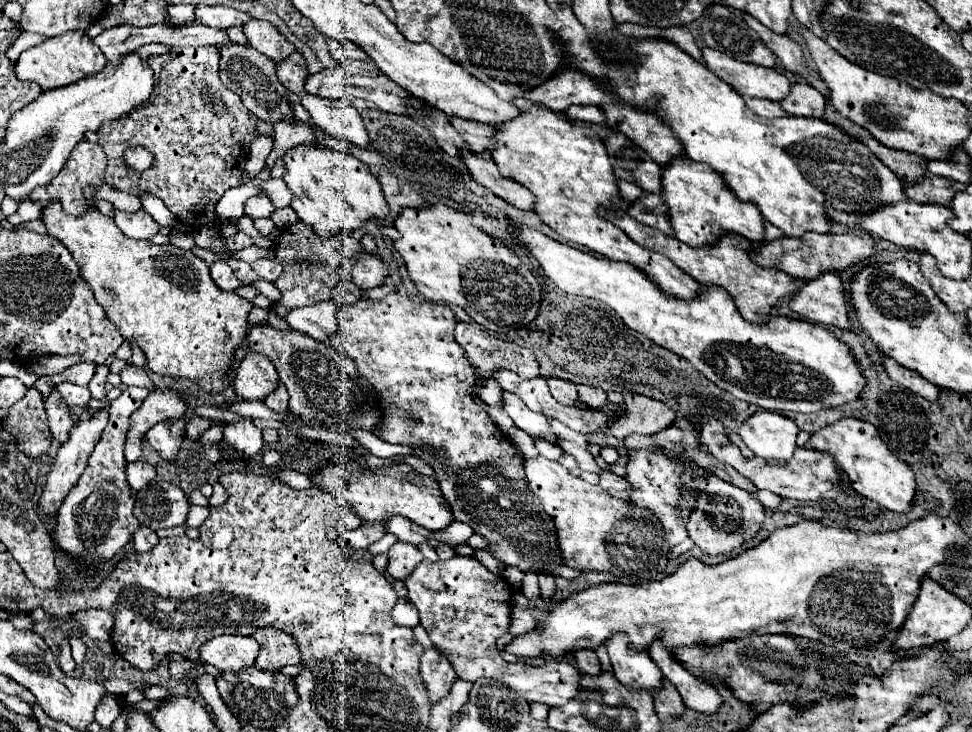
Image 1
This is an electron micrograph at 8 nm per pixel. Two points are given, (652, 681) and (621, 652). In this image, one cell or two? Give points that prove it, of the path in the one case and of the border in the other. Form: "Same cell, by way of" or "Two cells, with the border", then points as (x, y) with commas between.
Same cell, by way of (636, 665)

